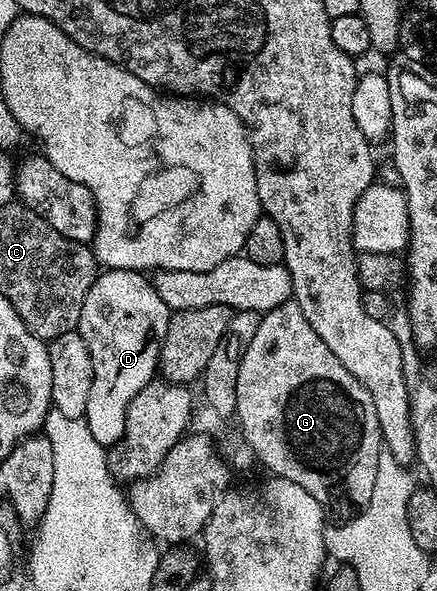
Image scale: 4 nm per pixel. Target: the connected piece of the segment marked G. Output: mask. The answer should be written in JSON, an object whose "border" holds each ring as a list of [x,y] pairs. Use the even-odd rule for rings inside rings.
{"border":[[[287,303],[262,314],[260,327],[256,327],[256,335],[253,337],[252,343],[248,343],[248,351],[244,351],[246,365],[240,363],[240,379],[236,379],[236,401],[242,401],[242,416],[236,421],[238,425],[246,421],[246,431],[242,437],[244,441],[254,441],[254,448],[250,453],[255,449],[258,449],[258,453],[262,453],[262,458],[257,460],[257,464],[261,468],[266,468],[267,474],[292,479],[292,483],[304,487],[304,491],[308,491],[308,495],[312,495],[312,499],[316,499],[316,503],[320,503],[331,518],[349,519],[359,509],[365,507],[368,499],[372,499],[372,486],[376,483],[380,455],[384,452],[380,419],[374,417],[376,403],[372,403],[372,395],[364,387],[364,383],[360,383],[360,379],[356,379],[352,375],[352,371],[348,371],[348,367],[344,367],[344,363],[340,363],[340,359],[336,359],[336,355],[332,355],[332,351],[328,351],[328,343],[324,343],[324,339],[320,339],[320,335],[316,335],[316,331],[312,331],[312,323],[308,323],[308,319],[302,321],[304,311],[298,313],[299,309],[298,305]],[[266,369],[282,369],[282,373],[278,373],[278,381],[274,381],[274,385],[270,385],[270,381],[266,381],[266,377],[274,377],[274,373],[266,373]]]}

